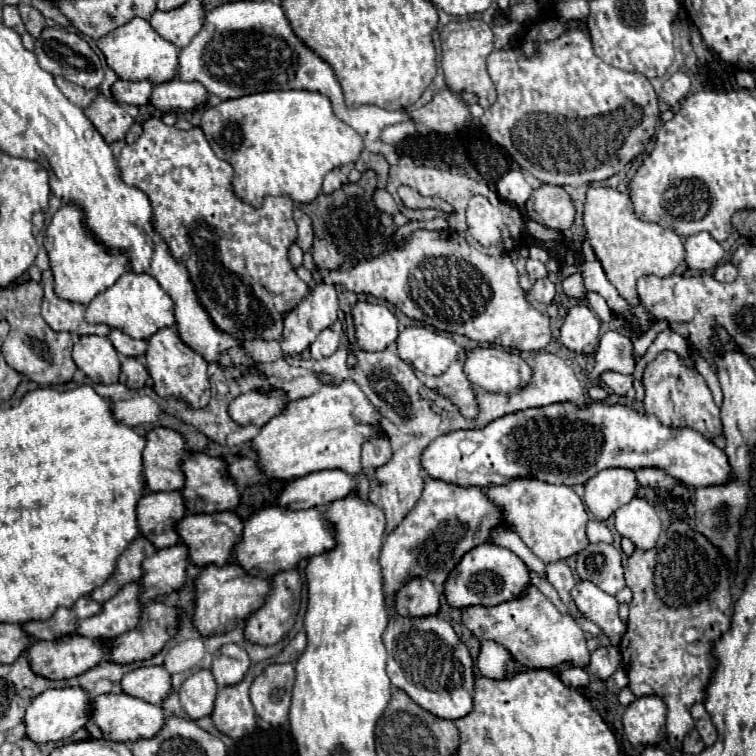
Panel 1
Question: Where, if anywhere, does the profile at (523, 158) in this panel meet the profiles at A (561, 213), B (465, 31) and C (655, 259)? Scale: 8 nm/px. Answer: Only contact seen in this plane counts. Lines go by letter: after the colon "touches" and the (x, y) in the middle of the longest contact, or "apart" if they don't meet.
A: touches (554, 184)
B: touches (491, 80)
C: touches (592, 183)

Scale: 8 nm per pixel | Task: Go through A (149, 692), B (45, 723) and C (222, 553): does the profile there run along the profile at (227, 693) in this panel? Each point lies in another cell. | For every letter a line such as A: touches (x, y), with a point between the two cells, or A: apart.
A: apart
B: apart
C: apart

